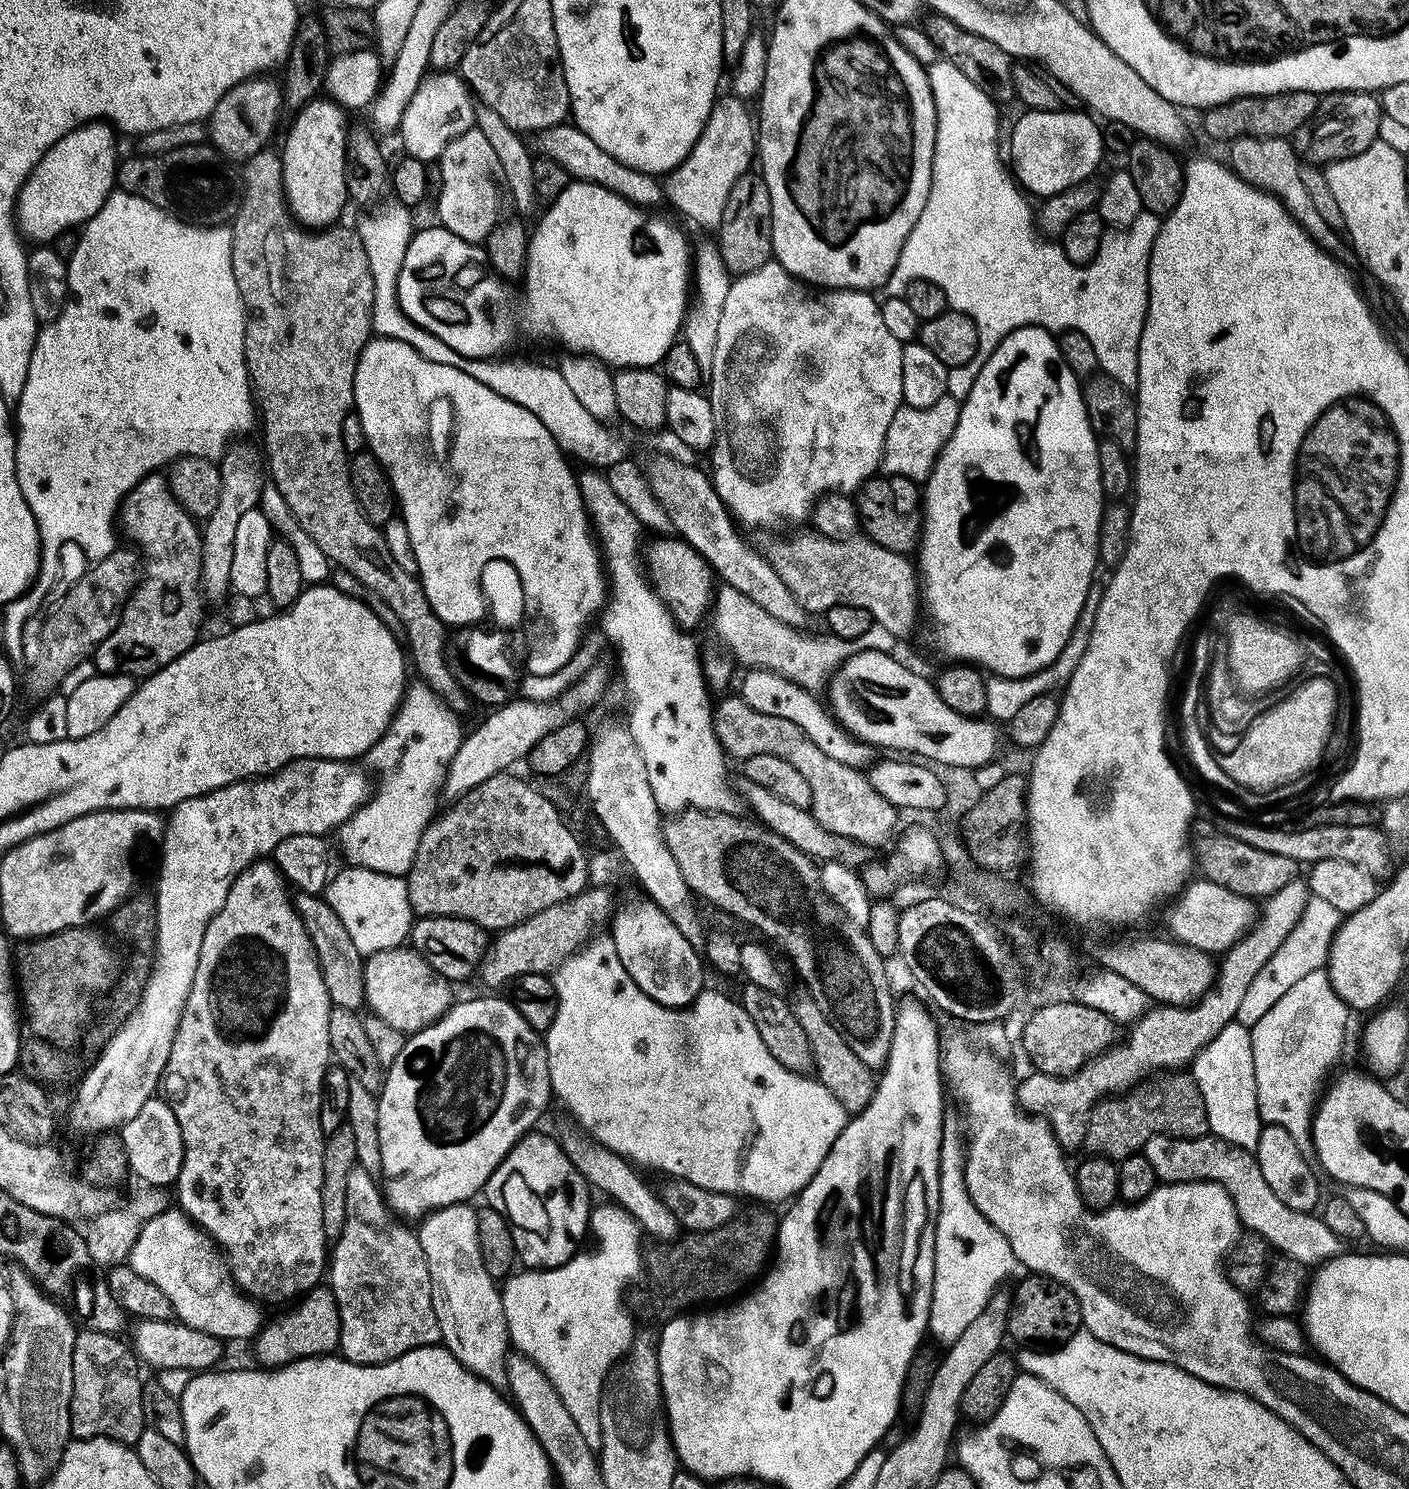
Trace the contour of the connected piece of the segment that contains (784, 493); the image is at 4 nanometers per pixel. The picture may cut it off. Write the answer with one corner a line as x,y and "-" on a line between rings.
769,262
756,269
753,272
744,275
737,275
731,281
729,293
726,297
725,305
722,309
722,318
719,319
717,342
714,345
714,356
710,377
712,381
707,381
706,395
712,404
713,422
715,426
715,443
710,449
712,456
712,468
710,467
710,475
712,484
716,487
716,493
721,502
728,508
732,514
733,521
737,525
745,524
748,528
772,528
775,524
780,524
783,520
805,520
809,519
810,513
816,507
816,501
825,494
852,494
859,490
866,481
877,475
880,468
880,459
884,456
884,443
886,442
886,430
890,430
890,421
893,420
894,414
902,407
904,395
902,394
902,341
894,338
894,334
890,334
889,328
882,322
882,314
880,313
880,304
875,300
872,292
854,292
851,290
817,290
815,287
809,286
802,280
791,276
781,264

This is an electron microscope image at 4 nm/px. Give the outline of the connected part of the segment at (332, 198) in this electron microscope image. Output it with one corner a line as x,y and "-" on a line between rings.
317,98
308,103
305,108
291,117
288,137
284,140
284,148
279,149
282,178
284,179
284,198
288,202
289,213
303,227
309,230
323,230
335,225
336,220
344,212
344,203
349,203
346,186
347,142
350,129
345,109
327,98

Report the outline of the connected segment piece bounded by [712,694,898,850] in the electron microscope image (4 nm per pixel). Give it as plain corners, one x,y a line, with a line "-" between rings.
732,694
721,704
715,705
712,726
718,742
733,761
736,759
737,762
743,762
758,754
774,754
785,762
790,762
790,766
794,766
794,770
798,770
798,774
810,782
811,814
823,828
830,830
830,834
867,844
873,850
879,849
879,844
884,844
891,838
892,831
896,828
897,805
882,798
882,794
874,790
861,769
831,759
818,750
803,730
792,722
771,714
762,714
748,706
739,695

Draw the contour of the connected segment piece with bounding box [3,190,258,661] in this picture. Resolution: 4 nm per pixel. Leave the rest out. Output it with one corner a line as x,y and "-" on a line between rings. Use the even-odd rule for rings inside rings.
113,191
107,202
100,208
98,214
94,214
87,224
83,225
80,241
76,244
76,249
72,252
72,257
67,257
68,265
68,290
69,297
64,301
64,307
56,315
54,320
47,321
37,331
36,341
34,342
34,350
30,354
30,374
26,374
26,387
22,389
22,398
14,405
14,435
16,437
16,477
18,478
18,486
22,490
22,498
26,498
26,502
30,506
30,510
36,519
36,525
40,531
40,574
35,584
17,600
11,600
3,609
4,612
4,648
13,661
20,660
24,656
24,627
28,624
28,619
35,614
40,608
40,603
48,596
48,591
52,588
52,579
60,572
60,551
63,550
64,544
77,544
86,555
89,561
95,562
106,558
110,553
115,552
118,547
116,541
116,532
118,536
118,513
120,505
124,503
124,497
127,496
130,489
143,476
155,473
157,470
163,469
169,462
181,456
207,456
209,458
219,458
224,455
224,449
228,447
230,441
239,432
248,432
258,420
258,413
252,395
252,385
248,383
248,367
246,366
246,358
244,357
244,303
240,297
238,290
238,282
234,278
234,270
232,269
232,234
227,227
224,226
201,226
191,222
185,222
167,212
163,208
155,208
150,202
146,202
142,197
135,196
129,192

